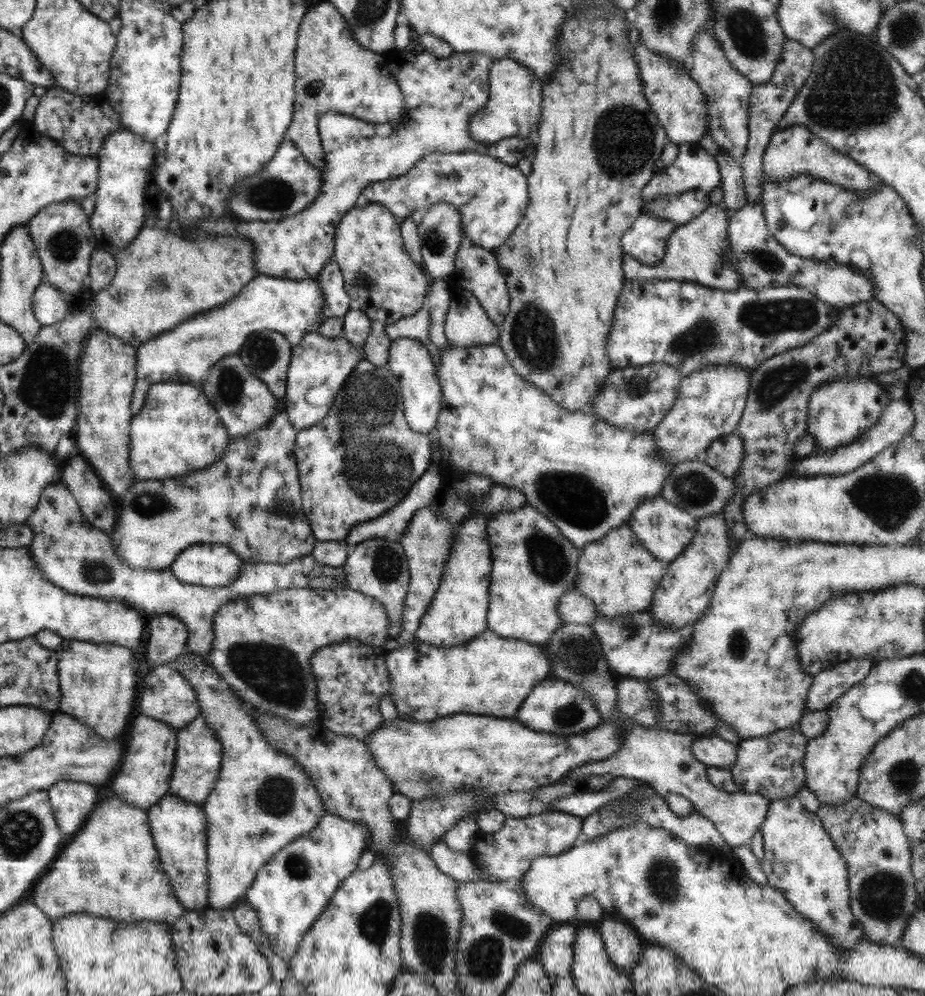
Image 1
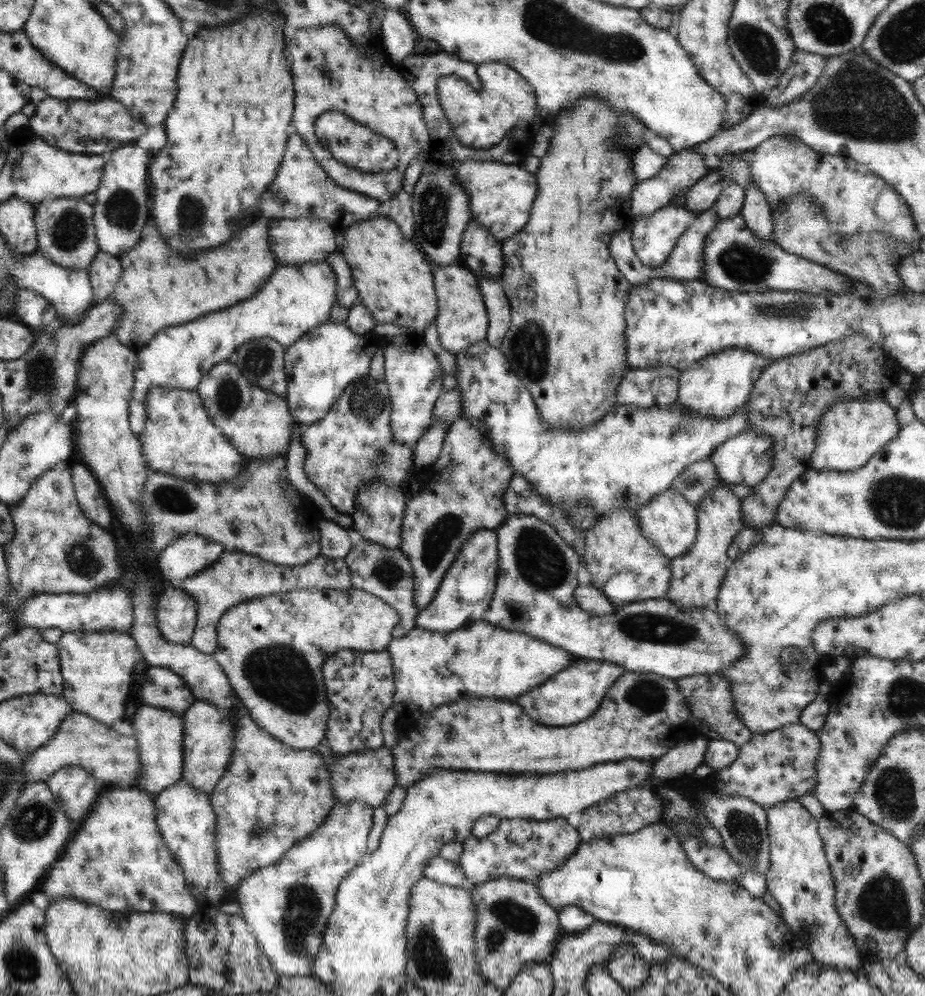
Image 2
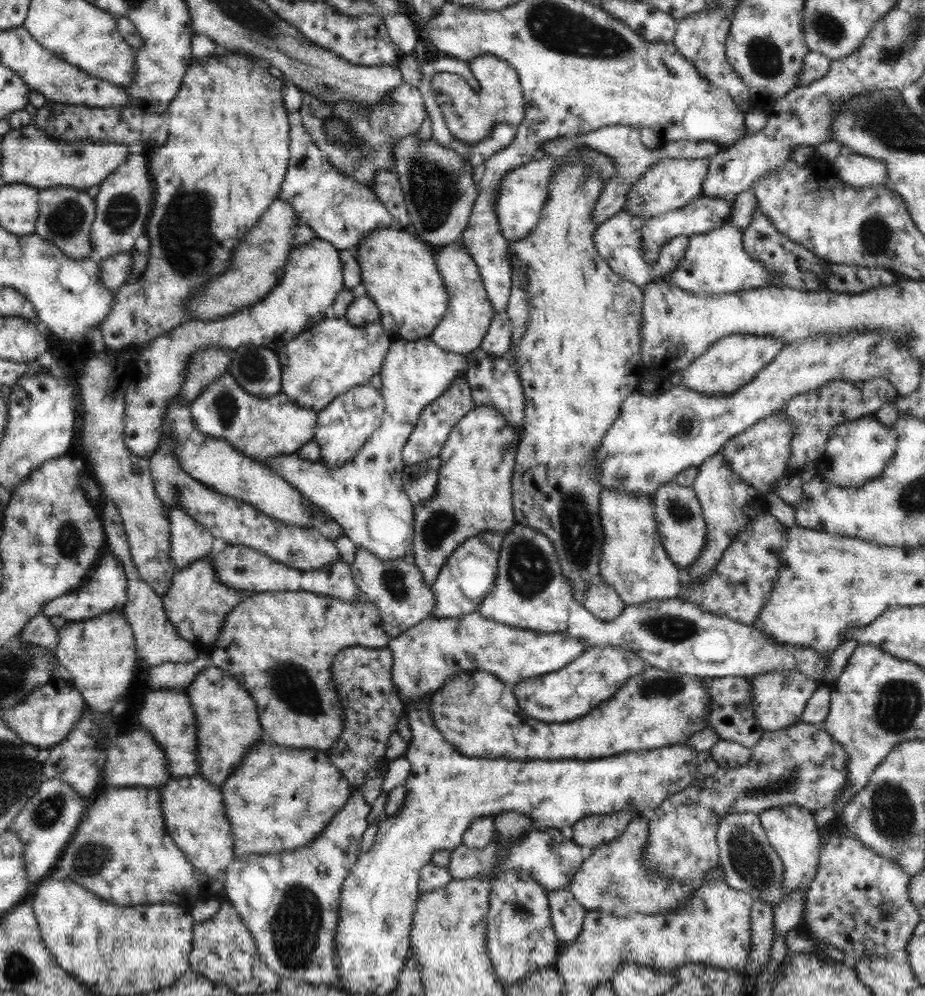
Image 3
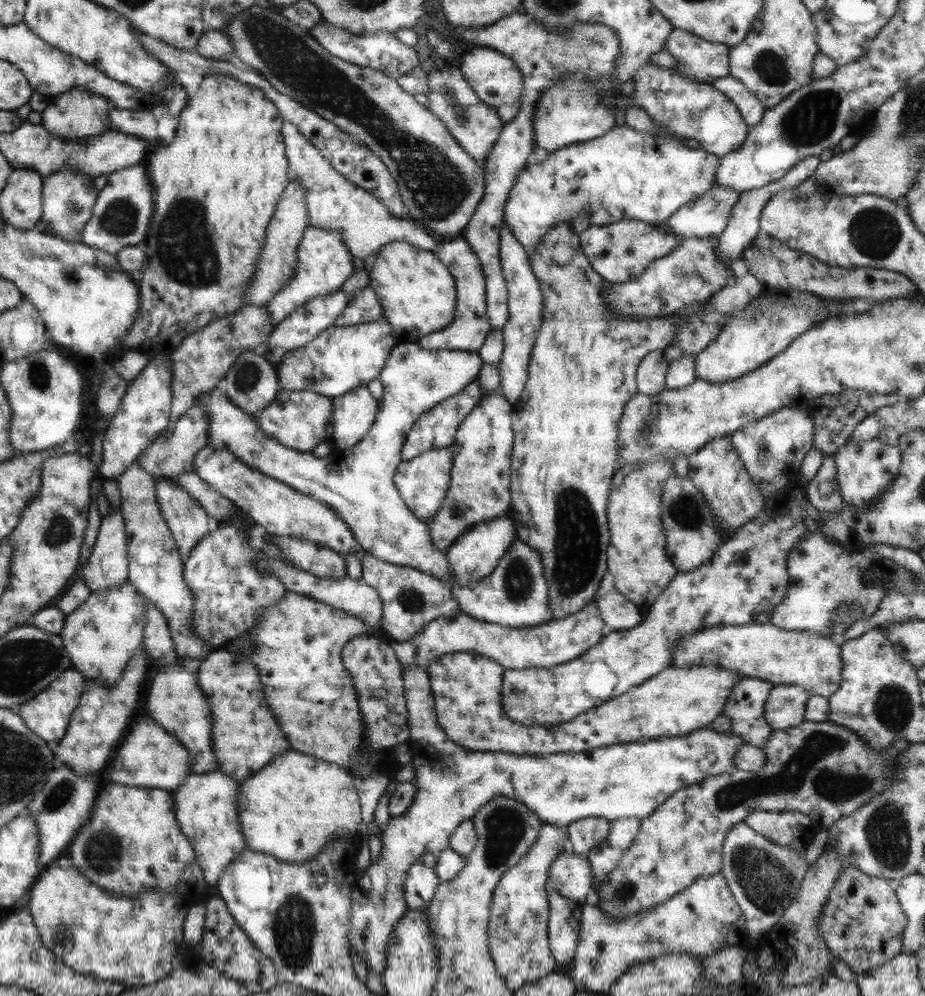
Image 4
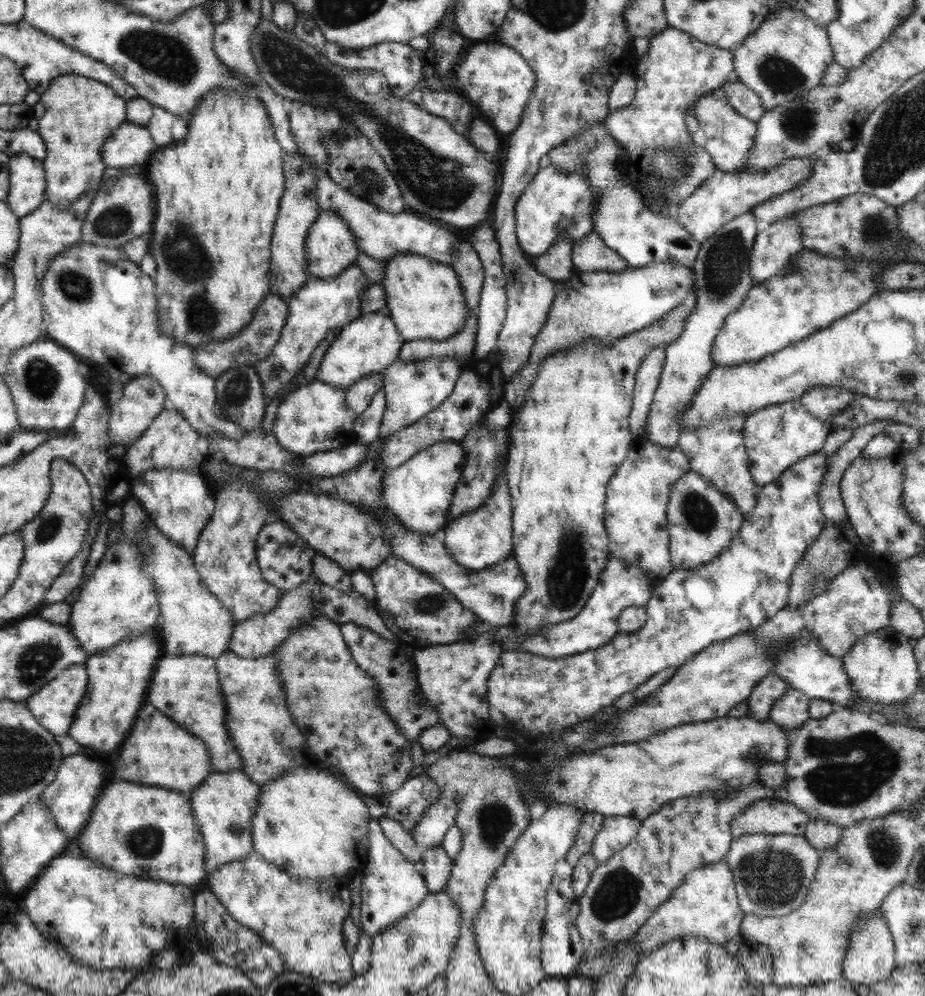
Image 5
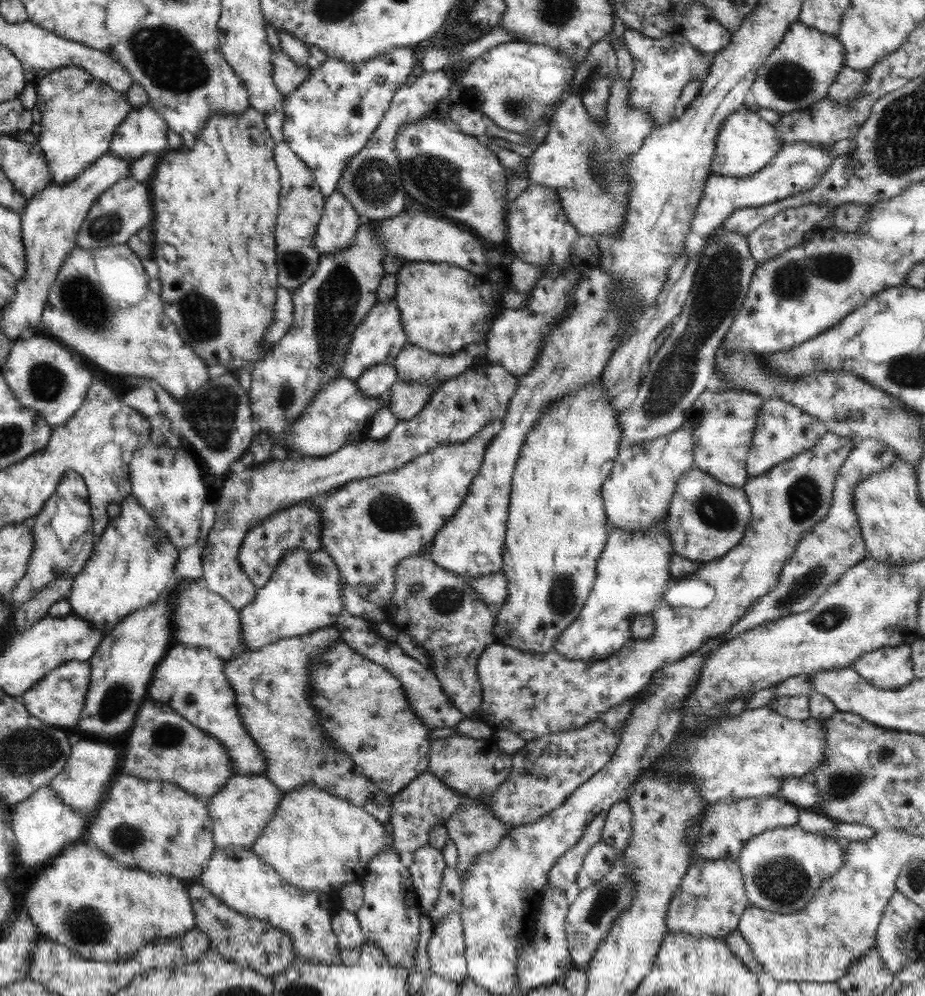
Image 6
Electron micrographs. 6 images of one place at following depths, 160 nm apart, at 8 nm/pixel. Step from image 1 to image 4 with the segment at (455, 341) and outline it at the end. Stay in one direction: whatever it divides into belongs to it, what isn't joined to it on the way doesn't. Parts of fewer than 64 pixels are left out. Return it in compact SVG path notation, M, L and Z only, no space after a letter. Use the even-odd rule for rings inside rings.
M455 237L454 240L437 244L433 250L434 255L441 264L449 271L453 279L456 292L455 309L453 319L447 326L440 330L431 332L418 341L419 346L429 349L447 349L456 351L475 352L482 346L485 337L491 330L489 320L486 314L486 305L484 293L484 276L475 253L467 244L467 241L461 237Z

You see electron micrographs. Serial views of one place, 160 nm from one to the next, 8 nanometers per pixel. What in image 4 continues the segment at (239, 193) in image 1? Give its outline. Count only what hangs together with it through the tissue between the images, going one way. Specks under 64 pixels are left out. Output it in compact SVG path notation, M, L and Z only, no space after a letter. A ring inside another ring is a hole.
M283 121L281 140L287 159L288 182L299 183L304 190L308 224L332 232L347 247L352 257L363 261L364 268L372 267L374 253L391 242L406 242L415 248L432 251L437 243L423 227L409 218L393 216L370 192L355 186L335 172L319 151L290 122Z

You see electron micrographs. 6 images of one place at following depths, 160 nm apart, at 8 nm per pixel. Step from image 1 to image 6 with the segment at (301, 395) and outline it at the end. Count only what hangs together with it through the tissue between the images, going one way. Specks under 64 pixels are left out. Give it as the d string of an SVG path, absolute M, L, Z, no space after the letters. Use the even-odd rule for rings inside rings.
M394 302L391 304L376 303L351 333L351 341L344 353L343 363L339 365L339 377L357 381L357 378L372 365L393 365L395 355L405 345L405 342L401 322L399 322L399 312Z

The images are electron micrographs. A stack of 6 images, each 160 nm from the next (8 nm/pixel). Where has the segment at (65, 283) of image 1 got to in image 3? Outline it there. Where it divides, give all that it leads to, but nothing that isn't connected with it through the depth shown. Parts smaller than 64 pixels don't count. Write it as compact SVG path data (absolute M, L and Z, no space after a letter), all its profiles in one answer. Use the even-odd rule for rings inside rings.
M53 187L38 192L38 217L34 233L41 240L53 243L65 256L73 260L93 255L89 242L90 226L94 219L94 202L86 191L73 187Z

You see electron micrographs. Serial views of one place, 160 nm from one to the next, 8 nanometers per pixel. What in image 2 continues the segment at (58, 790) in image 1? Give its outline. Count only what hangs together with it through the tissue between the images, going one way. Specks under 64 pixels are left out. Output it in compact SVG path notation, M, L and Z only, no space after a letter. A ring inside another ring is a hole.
M79 767L60 768L50 774L44 784L65 812L67 820L76 826L88 816L101 787Z

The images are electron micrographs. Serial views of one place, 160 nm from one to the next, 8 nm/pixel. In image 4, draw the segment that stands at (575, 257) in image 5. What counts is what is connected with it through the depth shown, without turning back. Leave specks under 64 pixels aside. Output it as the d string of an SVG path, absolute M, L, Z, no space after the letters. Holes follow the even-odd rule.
M629 219L599 226L589 225L578 234L579 247L591 268L607 283L626 283L635 280L645 267L673 250L679 240L663 234L651 224Z

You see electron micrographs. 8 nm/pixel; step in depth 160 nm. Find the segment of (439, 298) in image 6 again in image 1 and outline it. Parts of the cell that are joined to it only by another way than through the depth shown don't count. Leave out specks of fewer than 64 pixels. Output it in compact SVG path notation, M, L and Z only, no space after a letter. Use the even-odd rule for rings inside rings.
M360 201L340 218L334 232L331 258L339 267L343 288L353 307L363 312L370 322L379 322L381 326L387 327L403 317L415 314L422 308L423 297L428 291L430 280L404 249L399 222L381 204Z

